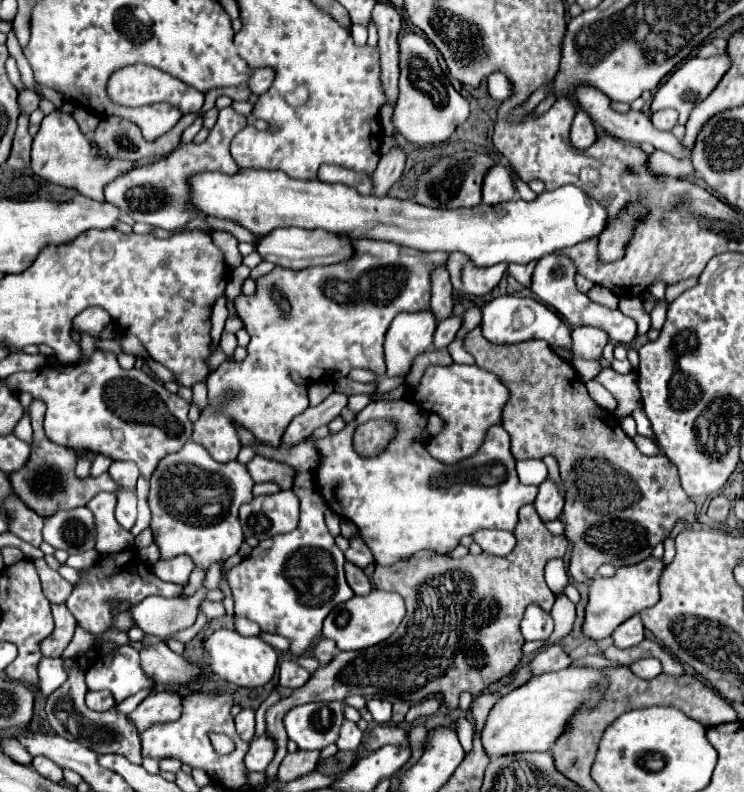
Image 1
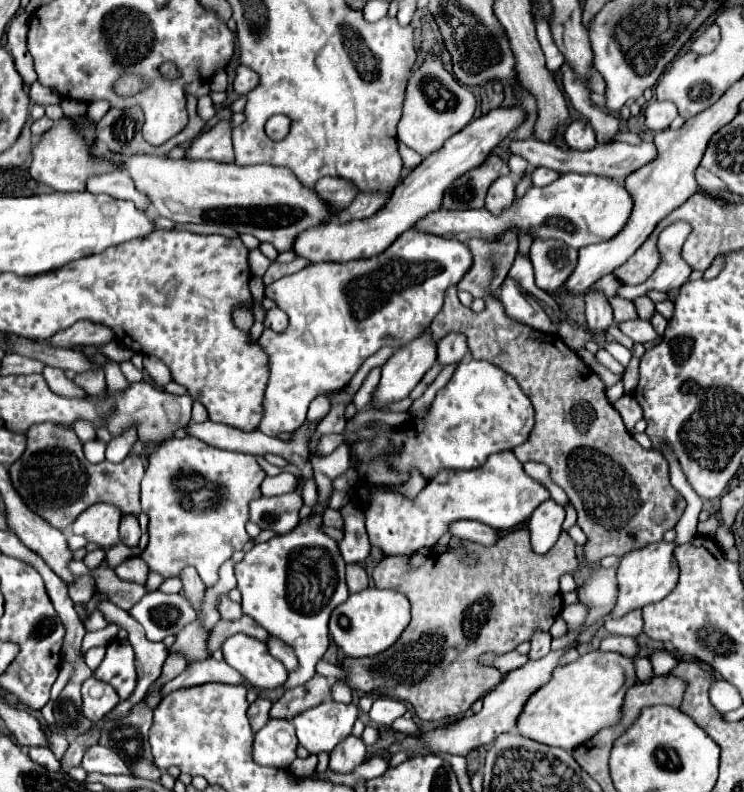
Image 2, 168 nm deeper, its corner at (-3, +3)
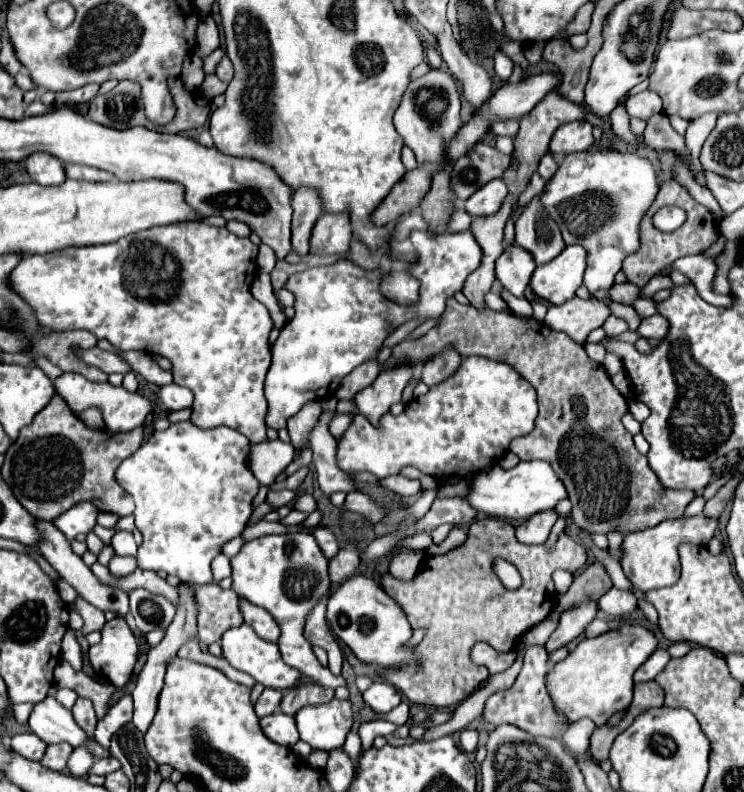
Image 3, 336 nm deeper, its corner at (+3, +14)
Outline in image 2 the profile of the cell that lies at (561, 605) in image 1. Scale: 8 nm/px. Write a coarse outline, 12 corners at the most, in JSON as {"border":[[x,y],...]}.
{"border":[[519,651],[483,655],[481,663],[495,665],[501,673],[525,665],[529,657]]}

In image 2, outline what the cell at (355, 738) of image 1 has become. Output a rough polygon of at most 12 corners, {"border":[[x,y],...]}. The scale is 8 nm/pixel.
{"border":[[349,735],[331,751],[329,767],[349,773],[365,759],[363,739]]}

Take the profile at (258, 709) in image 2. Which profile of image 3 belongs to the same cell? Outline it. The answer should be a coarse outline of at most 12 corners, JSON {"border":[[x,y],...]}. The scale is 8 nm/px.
{"border":[[265,688],[255,704],[259,718],[279,710],[283,694]]}

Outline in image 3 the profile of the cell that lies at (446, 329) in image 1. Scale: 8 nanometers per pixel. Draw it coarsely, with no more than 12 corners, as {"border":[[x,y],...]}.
{"border":[[451,348],[425,362],[423,382],[431,388],[457,372],[461,356]]}

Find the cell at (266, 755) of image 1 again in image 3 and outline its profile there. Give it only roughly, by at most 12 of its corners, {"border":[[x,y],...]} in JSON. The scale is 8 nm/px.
{"border":[[283,712],[261,718],[269,740],[291,748],[299,740],[295,718]]}

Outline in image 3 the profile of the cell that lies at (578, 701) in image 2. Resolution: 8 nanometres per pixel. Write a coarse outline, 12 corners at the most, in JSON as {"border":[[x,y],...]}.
{"border":[[625,624],[581,640],[549,672],[569,722],[597,726],[633,700],[657,636]]}

